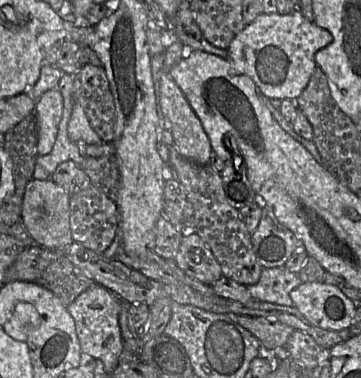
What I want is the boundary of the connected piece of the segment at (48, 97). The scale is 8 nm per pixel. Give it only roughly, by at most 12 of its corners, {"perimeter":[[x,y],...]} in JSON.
{"perimeter":[[57,88],[36,101],[38,155],[52,150],[63,115]]}

